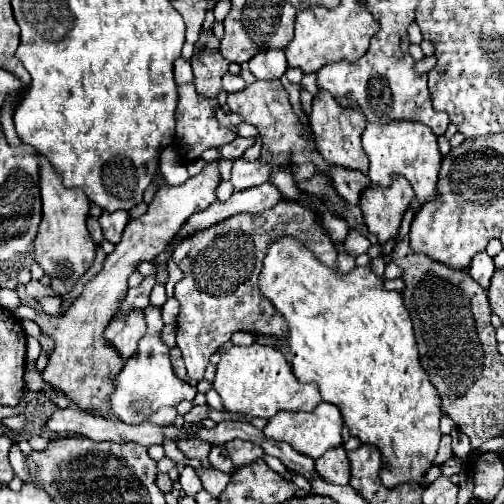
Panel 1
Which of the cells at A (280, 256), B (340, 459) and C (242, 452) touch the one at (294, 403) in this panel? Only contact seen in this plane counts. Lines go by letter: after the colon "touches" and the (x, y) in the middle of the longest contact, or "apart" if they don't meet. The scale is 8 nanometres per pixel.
A: touches (304, 382)
B: apart
C: apart

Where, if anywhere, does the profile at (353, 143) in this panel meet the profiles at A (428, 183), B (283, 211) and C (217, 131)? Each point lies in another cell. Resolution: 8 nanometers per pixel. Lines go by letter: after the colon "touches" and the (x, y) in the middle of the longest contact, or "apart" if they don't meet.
A: touches (364, 149)
B: apart
C: apart

